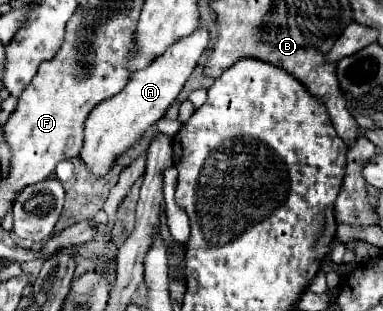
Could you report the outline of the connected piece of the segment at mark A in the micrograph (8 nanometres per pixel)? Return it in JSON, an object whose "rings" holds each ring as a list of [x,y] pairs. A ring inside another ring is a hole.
{"rings":[[[198,27],[190,37],[174,43],[164,55],[154,59],[146,69],[132,73],[130,81],[118,95],[94,107],[94,111],[88,115],[84,123],[84,143],[78,155],[90,167],[94,177],[104,177],[114,165],[114,161],[120,155],[124,155],[144,135],[144,131],[150,125],[158,123],[164,117],[164,113],[178,97],[184,83],[188,81],[190,73],[194,71],[196,61],[206,51],[208,41],[210,41],[208,31],[204,27]]]}

